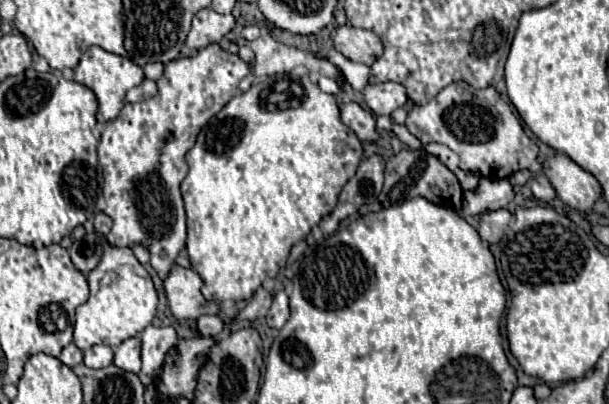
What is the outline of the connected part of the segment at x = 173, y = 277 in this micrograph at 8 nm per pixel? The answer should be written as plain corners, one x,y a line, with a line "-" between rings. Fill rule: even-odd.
175,266
163,280
163,286
177,320
197,320
203,314
219,314
219,304
203,298
201,276
195,270

